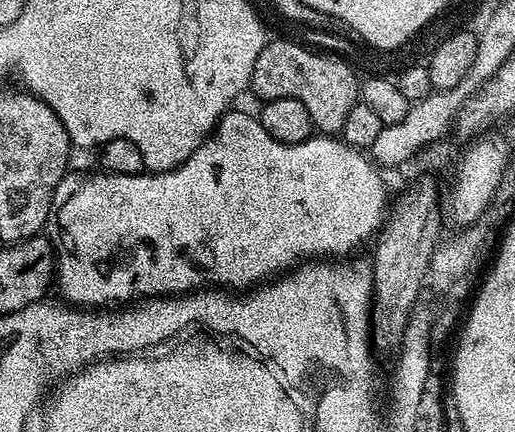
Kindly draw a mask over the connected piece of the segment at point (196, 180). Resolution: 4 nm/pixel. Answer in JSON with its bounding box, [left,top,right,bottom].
[45,110,389,306]

